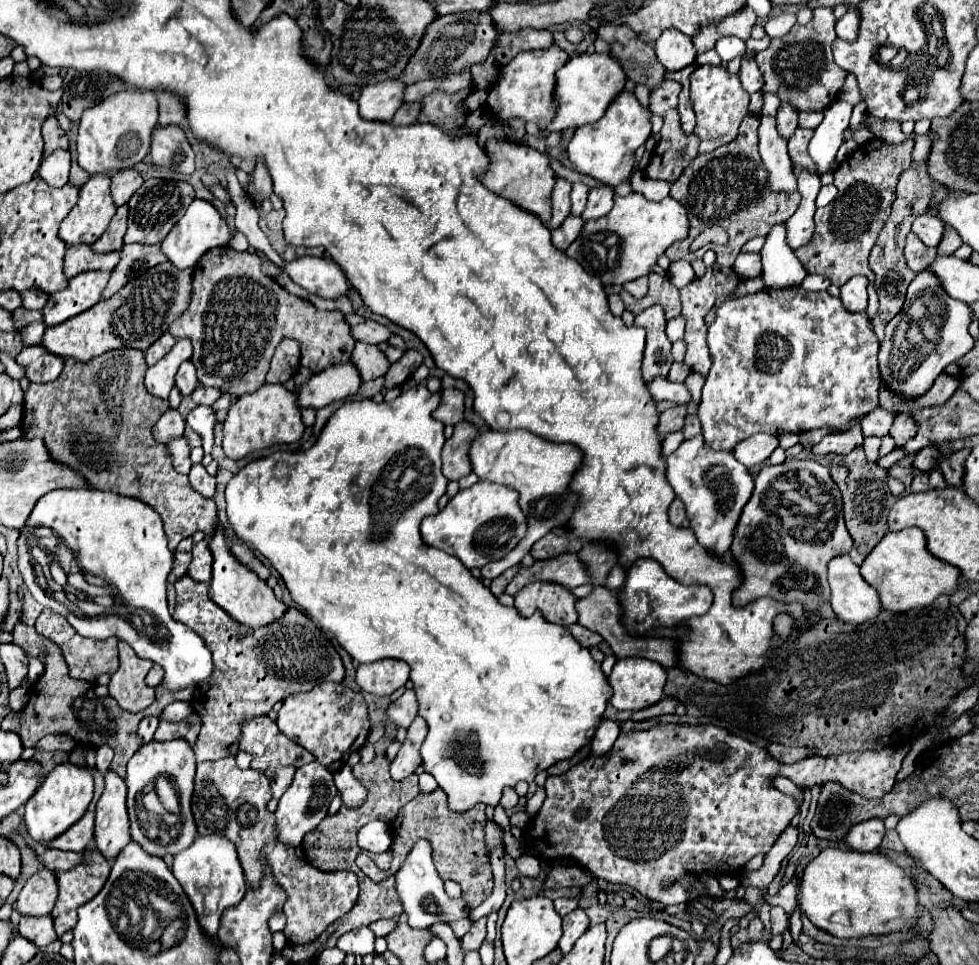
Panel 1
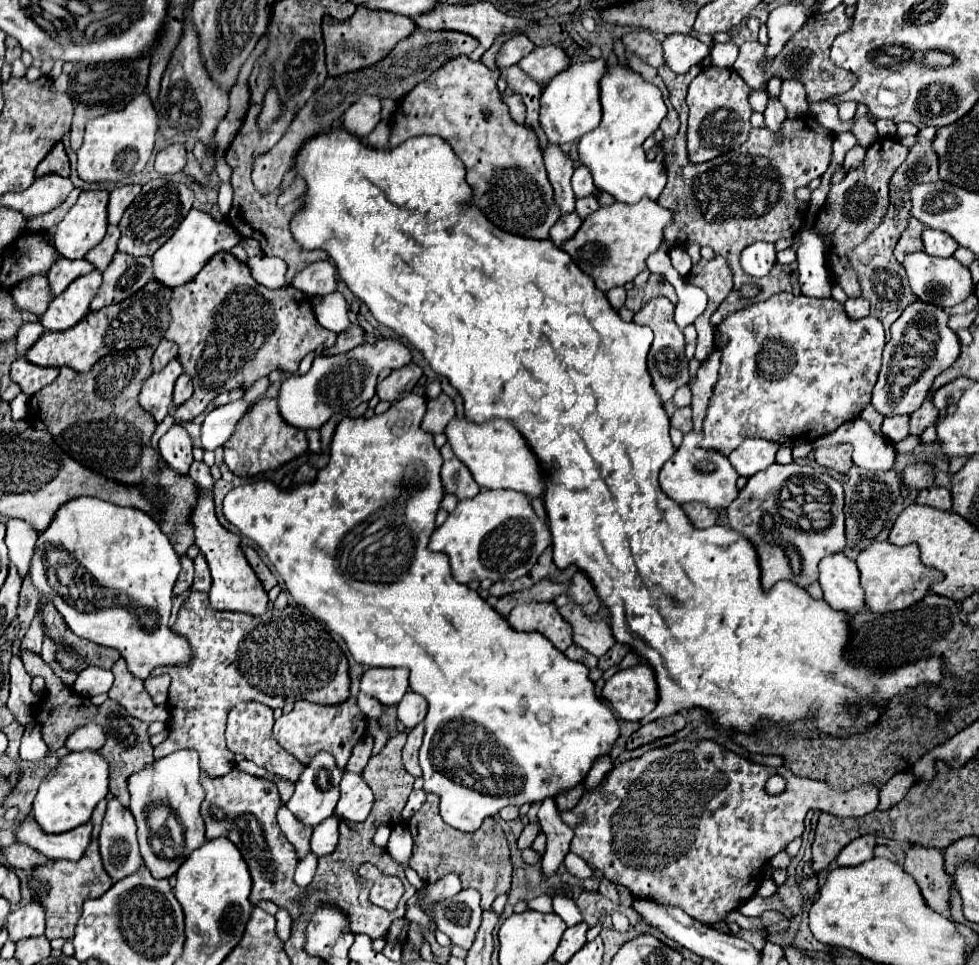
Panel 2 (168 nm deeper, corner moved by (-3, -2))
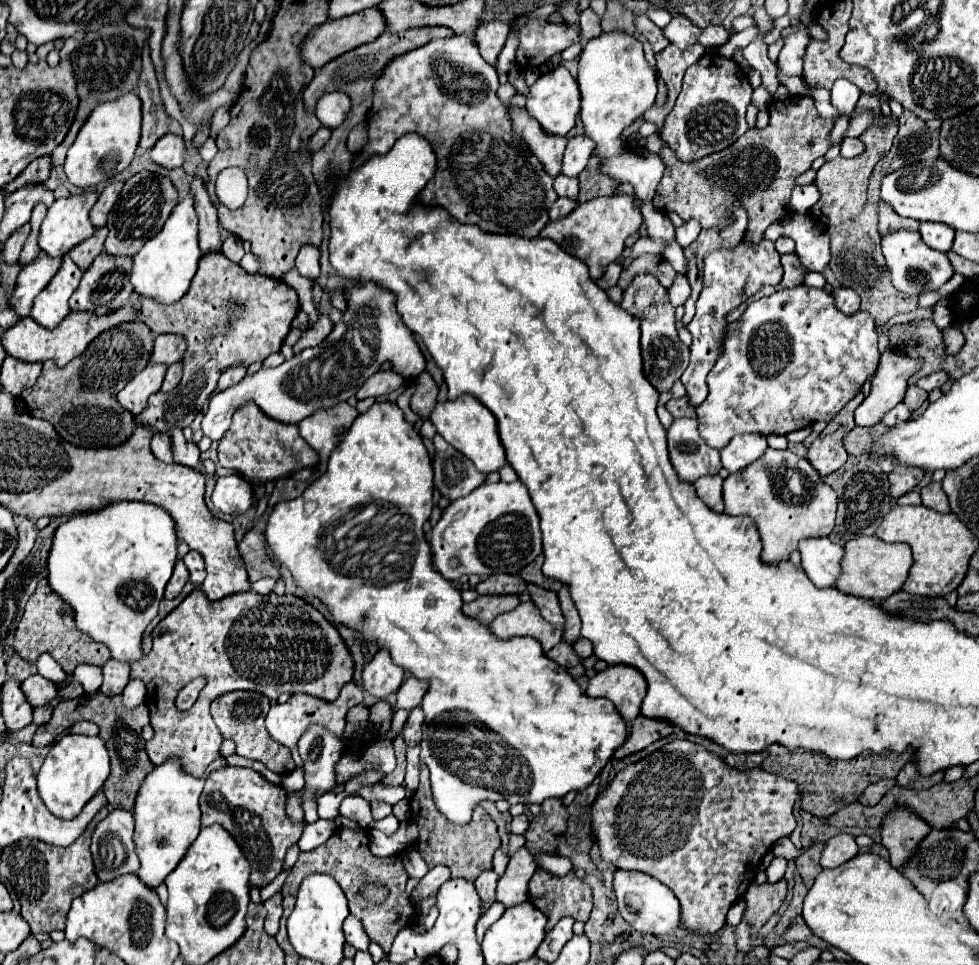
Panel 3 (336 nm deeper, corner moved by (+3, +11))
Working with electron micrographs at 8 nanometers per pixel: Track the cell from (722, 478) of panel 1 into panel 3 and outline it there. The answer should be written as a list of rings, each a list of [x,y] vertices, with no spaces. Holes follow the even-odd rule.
[[[679,418],[667,430],[669,458],[685,482],[695,482],[705,474],[717,474],[721,470],[719,450],[713,450],[701,440],[697,432],[697,420]]]

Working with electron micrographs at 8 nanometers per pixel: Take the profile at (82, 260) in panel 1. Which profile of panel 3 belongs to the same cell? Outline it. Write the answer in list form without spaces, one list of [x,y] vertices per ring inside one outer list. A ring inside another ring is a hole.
[[[43,256],[39,260],[29,262],[17,276],[17,284],[13,288],[13,294],[7,302],[7,306],[19,316],[25,318],[31,312],[33,298],[49,284],[49,280],[55,276],[59,270],[61,258],[49,258]]]

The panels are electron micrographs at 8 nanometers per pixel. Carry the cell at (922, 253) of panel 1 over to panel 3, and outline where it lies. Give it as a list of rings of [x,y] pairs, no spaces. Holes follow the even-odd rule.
[[[879,202],[877,210],[879,210],[879,226],[877,228],[879,228],[881,236],[885,236],[885,232],[895,232],[899,228],[911,228],[911,230],[919,228],[917,220],[903,220],[893,208],[889,208],[887,202]]]

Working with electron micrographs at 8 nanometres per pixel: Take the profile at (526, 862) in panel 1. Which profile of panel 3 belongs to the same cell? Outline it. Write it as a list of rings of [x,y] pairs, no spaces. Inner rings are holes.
[[[494,902],[492,906],[481,916],[476,926],[477,941],[481,944],[487,929],[497,921],[505,911],[503,904]]]

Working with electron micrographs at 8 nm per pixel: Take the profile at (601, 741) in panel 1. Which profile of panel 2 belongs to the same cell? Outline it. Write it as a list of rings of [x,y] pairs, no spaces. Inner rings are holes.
[[[601,755],[597,757],[597,761],[593,763],[593,767],[589,769],[587,777],[585,777],[585,789],[595,789],[595,785],[599,785],[599,781],[613,769],[613,759],[611,755]]]

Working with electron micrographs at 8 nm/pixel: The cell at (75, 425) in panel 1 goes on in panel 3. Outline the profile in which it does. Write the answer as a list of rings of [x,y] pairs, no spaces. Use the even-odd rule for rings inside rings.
[[[123,322],[101,332],[87,350],[71,360],[65,368],[57,368],[53,360],[43,362],[43,372],[35,386],[21,394],[27,410],[35,418],[43,418],[55,426],[59,436],[81,448],[107,448],[123,444],[133,428],[133,416],[117,402],[117,390],[123,388],[135,372],[141,372],[151,356],[155,336],[141,322]]]

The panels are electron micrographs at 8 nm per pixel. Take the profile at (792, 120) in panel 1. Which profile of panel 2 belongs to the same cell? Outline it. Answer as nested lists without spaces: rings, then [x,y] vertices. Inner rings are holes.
[[[797,79],[783,81],[779,101],[787,111],[787,119],[797,119],[809,111],[809,103],[805,99],[805,89],[803,89],[801,81],[797,81]]]

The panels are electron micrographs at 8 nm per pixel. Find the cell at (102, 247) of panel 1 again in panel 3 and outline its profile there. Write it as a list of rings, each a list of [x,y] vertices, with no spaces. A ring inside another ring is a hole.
[[[97,228],[95,234],[85,240],[83,244],[77,244],[71,252],[69,252],[69,258],[81,268],[81,270],[87,270],[91,266],[91,262],[103,252],[103,242],[107,238],[107,228]]]

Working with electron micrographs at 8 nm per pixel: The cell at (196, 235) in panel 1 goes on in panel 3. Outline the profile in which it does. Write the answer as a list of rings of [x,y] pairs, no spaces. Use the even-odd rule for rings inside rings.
[[[187,192],[187,196],[173,208],[163,230],[133,256],[131,284],[133,292],[141,298],[153,298],[159,304],[175,304],[183,298],[183,292],[189,290],[201,258],[197,244],[197,214],[193,204],[193,192]]]

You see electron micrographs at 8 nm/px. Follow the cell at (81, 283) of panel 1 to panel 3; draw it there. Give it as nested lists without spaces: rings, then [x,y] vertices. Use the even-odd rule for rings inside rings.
[[[67,256],[61,258],[59,272],[33,300],[33,320],[45,328],[55,328],[67,314],[67,300],[79,286],[83,272]]]

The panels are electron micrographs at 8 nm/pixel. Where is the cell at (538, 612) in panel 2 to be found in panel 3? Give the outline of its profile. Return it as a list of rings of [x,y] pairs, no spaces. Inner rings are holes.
[[[523,602],[515,610],[497,616],[489,624],[489,632],[501,640],[509,640],[515,636],[531,636],[541,642],[543,652],[549,652],[563,638],[563,632],[553,624],[547,624],[531,602]]]

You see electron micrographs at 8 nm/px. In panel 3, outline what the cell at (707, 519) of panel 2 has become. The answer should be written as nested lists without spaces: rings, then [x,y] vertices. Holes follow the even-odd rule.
[[[703,476],[693,486],[697,496],[715,512],[723,512],[723,492],[721,492],[723,478],[721,476]]]

